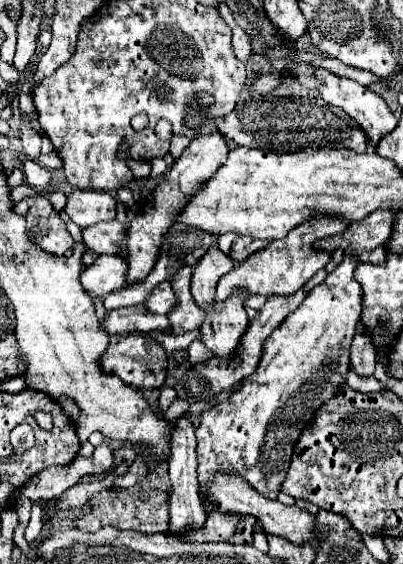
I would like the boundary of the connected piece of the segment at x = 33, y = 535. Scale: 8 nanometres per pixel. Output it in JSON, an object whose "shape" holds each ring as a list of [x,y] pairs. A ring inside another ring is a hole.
{"shape":[[[41,500],[41,502],[33,502],[31,510],[31,520],[25,530],[25,539],[29,543],[35,543],[40,535],[43,526],[43,512],[45,508],[51,504],[51,500]]]}

